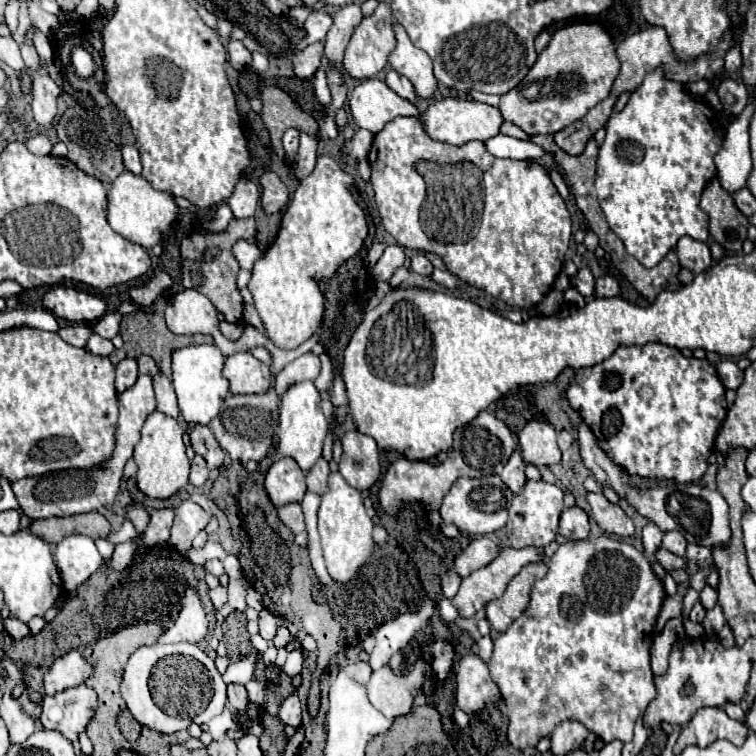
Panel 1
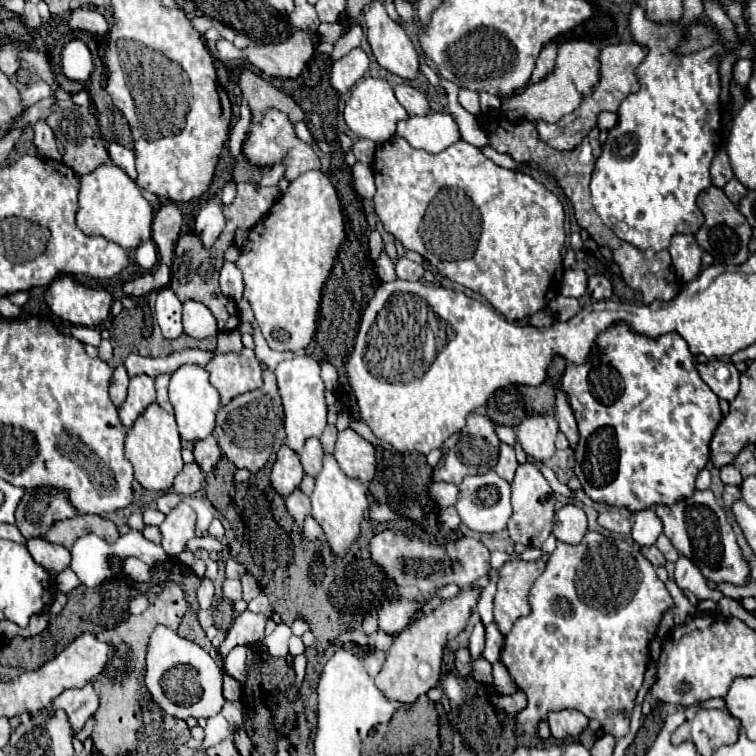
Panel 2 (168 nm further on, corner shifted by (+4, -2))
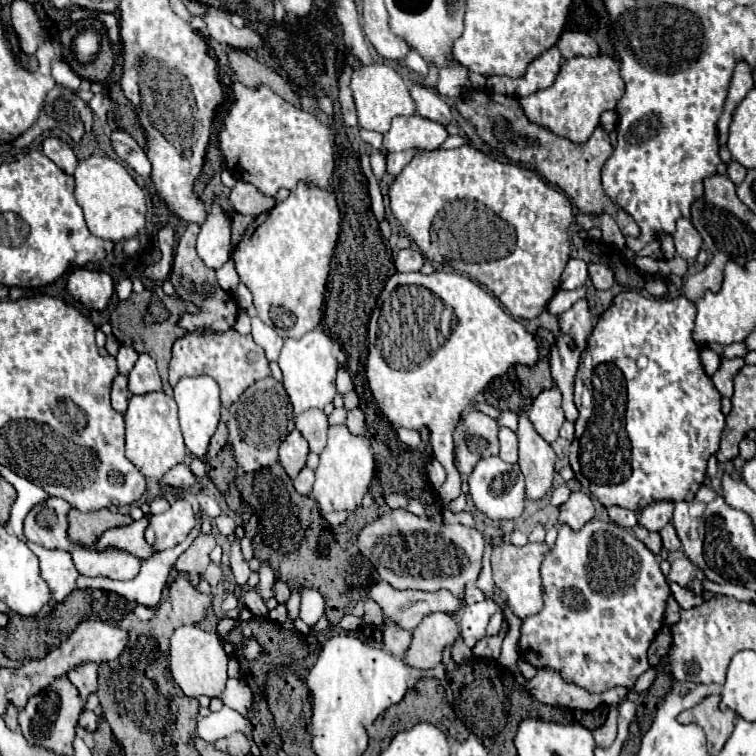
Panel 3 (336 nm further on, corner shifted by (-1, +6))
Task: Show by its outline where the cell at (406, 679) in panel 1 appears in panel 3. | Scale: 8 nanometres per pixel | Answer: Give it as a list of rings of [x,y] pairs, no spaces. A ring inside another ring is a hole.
[[[430,613],[412,631],[412,643],[404,653],[404,661],[414,669],[428,671],[442,663],[444,647],[452,645],[460,633],[458,619],[450,613]]]

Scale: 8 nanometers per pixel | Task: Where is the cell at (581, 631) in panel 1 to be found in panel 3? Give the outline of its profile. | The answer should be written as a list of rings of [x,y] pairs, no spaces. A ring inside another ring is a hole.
[[[592,519],[580,531],[572,531],[568,525],[560,525],[556,545],[552,547],[548,557],[542,561],[542,587],[544,587],[544,609],[540,613],[536,613],[536,615],[526,617],[522,621],[522,627],[520,627],[520,641],[518,641],[520,657],[526,663],[530,663],[532,667],[536,667],[536,669],[556,669],[556,673],[560,673],[564,677],[564,681],[572,681],[578,687],[588,689],[588,693],[602,693],[602,691],[608,691],[608,689],[612,689],[616,685],[626,685],[626,687],[634,685],[638,681],[638,677],[650,667],[646,653],[648,653],[648,647],[650,647],[652,639],[656,637],[658,629],[662,627],[666,601],[672,595],[672,591],[668,587],[668,581],[660,571],[656,555],[650,549],[646,549],[646,545],[642,541],[638,541],[632,531],[620,527],[620,525],[612,523],[612,521],[604,523],[604,521]]]

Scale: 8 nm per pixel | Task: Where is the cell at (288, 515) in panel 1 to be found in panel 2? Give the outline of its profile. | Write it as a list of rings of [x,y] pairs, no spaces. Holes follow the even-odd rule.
[[[295,489],[295,491],[285,499],[285,503],[287,503],[289,513],[295,517],[295,523],[297,523],[297,525],[303,525],[303,519],[311,513],[311,501],[309,501],[309,497],[307,497],[301,489]]]

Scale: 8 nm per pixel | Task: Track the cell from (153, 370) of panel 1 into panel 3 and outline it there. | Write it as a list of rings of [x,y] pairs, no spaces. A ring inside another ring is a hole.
[[[122,345],[122,347],[120,347],[120,351],[118,351],[118,355],[116,355],[118,371],[120,371],[120,373],[124,373],[124,375],[128,375],[128,373],[130,373],[130,369],[132,369],[132,365],[136,363],[136,357],[138,357],[136,349]]]

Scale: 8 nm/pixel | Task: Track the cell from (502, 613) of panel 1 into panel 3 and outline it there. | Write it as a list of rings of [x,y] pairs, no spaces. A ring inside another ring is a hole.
[[[502,543],[494,547],[492,553],[492,571],[496,587],[504,593],[508,607],[512,613],[516,613],[520,619],[534,615],[542,609],[542,583],[540,583],[540,563],[544,556],[550,551],[545,543],[530,543],[524,547],[514,547],[510,543]]]

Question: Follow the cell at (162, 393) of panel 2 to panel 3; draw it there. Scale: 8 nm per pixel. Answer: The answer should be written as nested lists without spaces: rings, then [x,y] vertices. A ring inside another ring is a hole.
[[[236,331],[226,333],[188,333],[186,337],[178,339],[172,347],[172,361],[170,361],[170,385],[174,387],[180,377],[186,375],[210,375],[220,385],[220,399],[222,407],[230,407],[252,383],[270,375],[268,361],[264,357],[264,349],[258,347],[252,335],[240,335]]]

